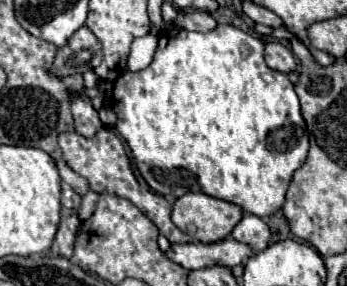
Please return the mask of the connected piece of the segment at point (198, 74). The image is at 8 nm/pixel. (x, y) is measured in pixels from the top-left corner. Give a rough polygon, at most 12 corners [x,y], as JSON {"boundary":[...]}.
{"boundary":[[233,25],[159,35],[115,129],[159,195],[273,215],[309,137]]}

